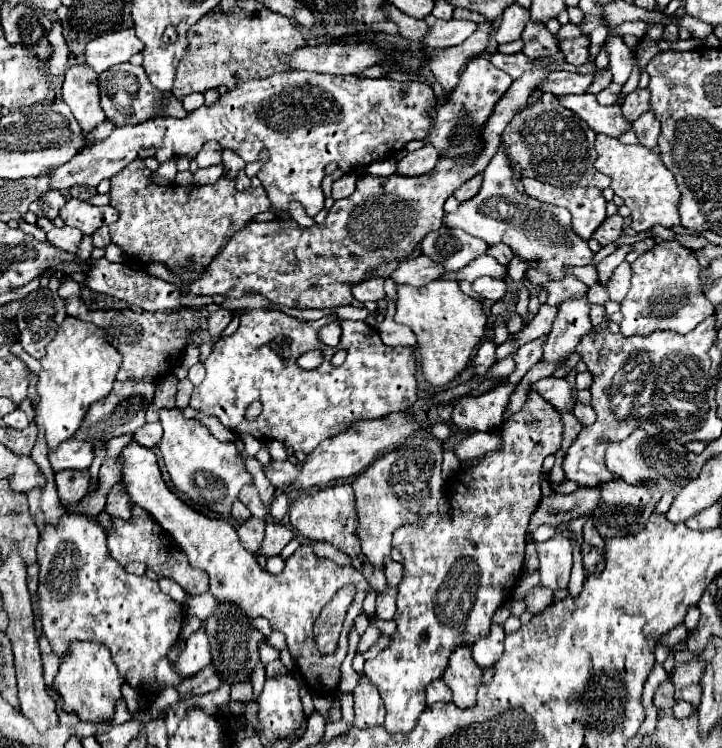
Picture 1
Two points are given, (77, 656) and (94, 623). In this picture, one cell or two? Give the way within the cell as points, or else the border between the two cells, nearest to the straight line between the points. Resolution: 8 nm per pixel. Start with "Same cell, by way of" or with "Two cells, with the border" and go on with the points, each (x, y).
Two cells, with the border (63, 658), (68, 654), (70, 643), (75, 640), (106, 644), (110, 648), (112, 659), (116, 662), (125, 682)

